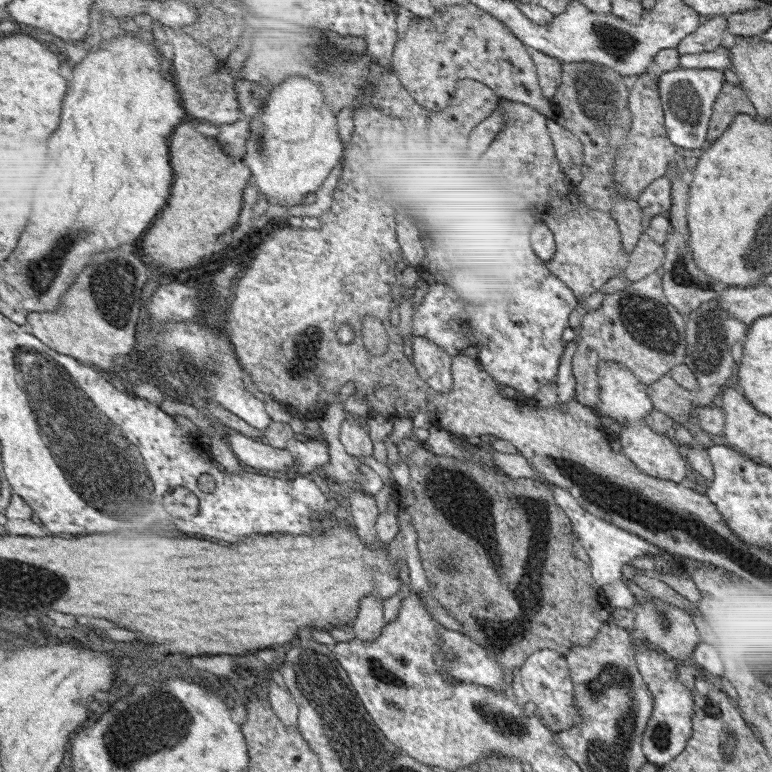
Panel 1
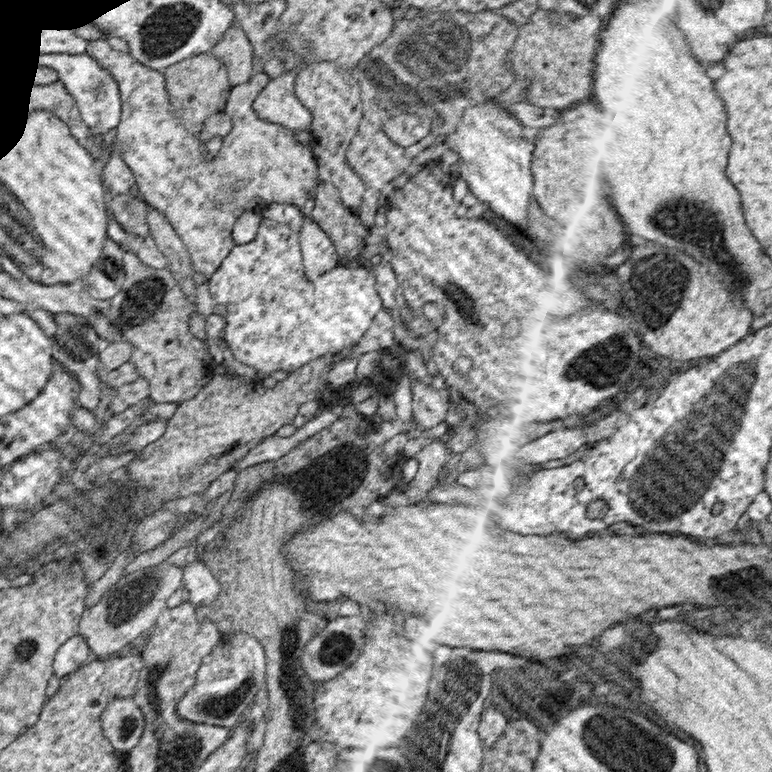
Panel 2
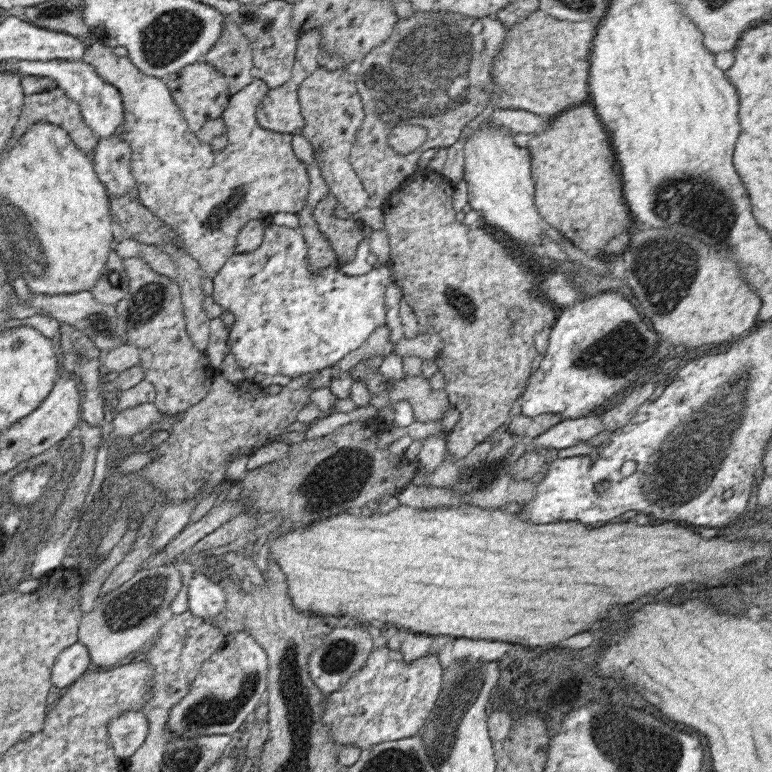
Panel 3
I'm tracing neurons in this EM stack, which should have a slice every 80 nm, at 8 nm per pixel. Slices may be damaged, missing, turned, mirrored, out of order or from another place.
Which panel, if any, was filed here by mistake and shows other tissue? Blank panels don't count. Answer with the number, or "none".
none

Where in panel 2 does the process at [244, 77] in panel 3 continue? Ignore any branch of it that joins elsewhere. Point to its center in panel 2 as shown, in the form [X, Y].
[234, 49]

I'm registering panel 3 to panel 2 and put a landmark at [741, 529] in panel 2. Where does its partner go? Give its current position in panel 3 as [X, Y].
[745, 521]

